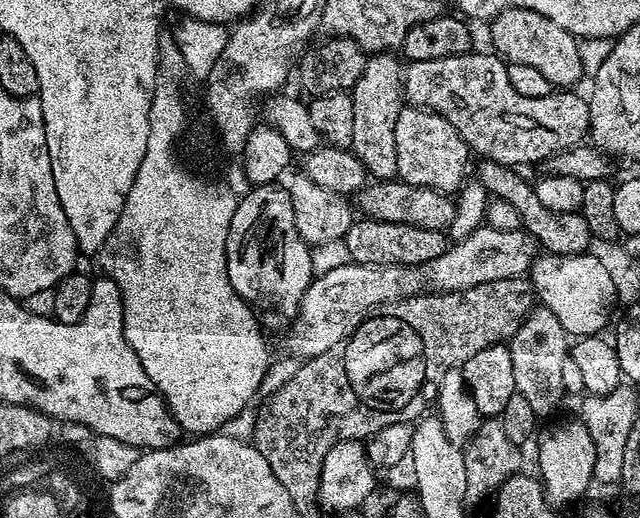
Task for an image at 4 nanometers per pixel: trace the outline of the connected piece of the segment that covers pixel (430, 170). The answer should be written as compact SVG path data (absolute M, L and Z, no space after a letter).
M402 108L399 123L395 123L395 159L400 180L415 187L431 187L440 193L452 194L466 180L469 157L469 146L447 119L430 109Z

